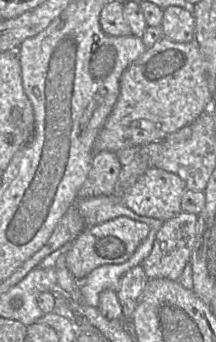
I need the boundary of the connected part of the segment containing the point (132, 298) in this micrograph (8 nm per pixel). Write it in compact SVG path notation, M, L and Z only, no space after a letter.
M142 265L133 267L122 277L117 294L122 308L123 321L132 321L134 311L148 279Z

